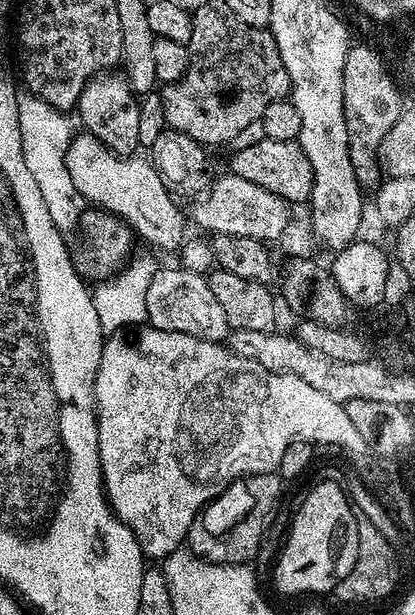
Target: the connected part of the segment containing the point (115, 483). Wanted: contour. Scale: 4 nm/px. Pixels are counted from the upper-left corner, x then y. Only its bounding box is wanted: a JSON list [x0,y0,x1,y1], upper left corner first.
[94,325,367,560]

